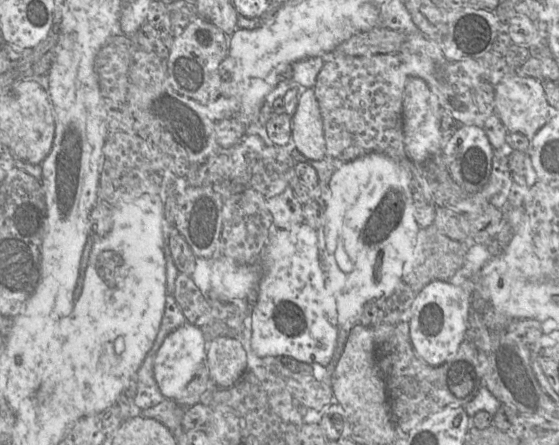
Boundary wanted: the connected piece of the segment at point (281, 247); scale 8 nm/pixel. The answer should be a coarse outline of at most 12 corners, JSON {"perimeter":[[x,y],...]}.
{"perimeter":[[274,229],[251,352],[325,368],[339,326],[317,231]]}

